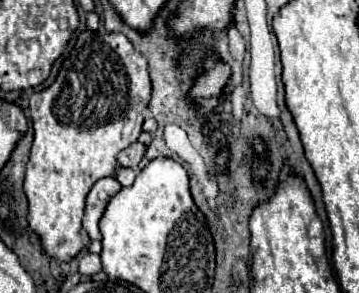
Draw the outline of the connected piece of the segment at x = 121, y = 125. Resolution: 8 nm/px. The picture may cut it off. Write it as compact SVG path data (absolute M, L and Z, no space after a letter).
M80 33L70 57L64 61L56 81L30 97L30 119L34 141L30 161L26 165L24 193L28 197L28 227L40 237L42 251L58 263L72 261L90 245L88 233L82 229L84 199L88 189L104 177L112 177L118 167L118 153L132 145L142 131L142 111L150 101L148 61L136 53L132 43L122 33Z

